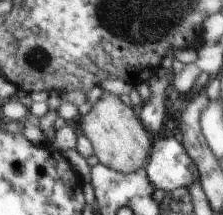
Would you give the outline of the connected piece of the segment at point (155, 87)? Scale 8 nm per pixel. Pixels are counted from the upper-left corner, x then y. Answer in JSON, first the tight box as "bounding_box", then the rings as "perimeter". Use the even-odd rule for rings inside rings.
{"bounding_box":[139,76,172,133],"perimeter":[[[152,76],[147,83],[149,84],[151,97],[149,97],[149,101],[141,107],[139,119],[141,120],[141,125],[143,125],[146,130],[153,131],[153,133],[161,133],[161,129],[163,129],[162,127],[166,124],[167,119],[165,107],[168,100],[165,89],[172,83],[169,83],[165,77],[157,79],[156,76]]]}

